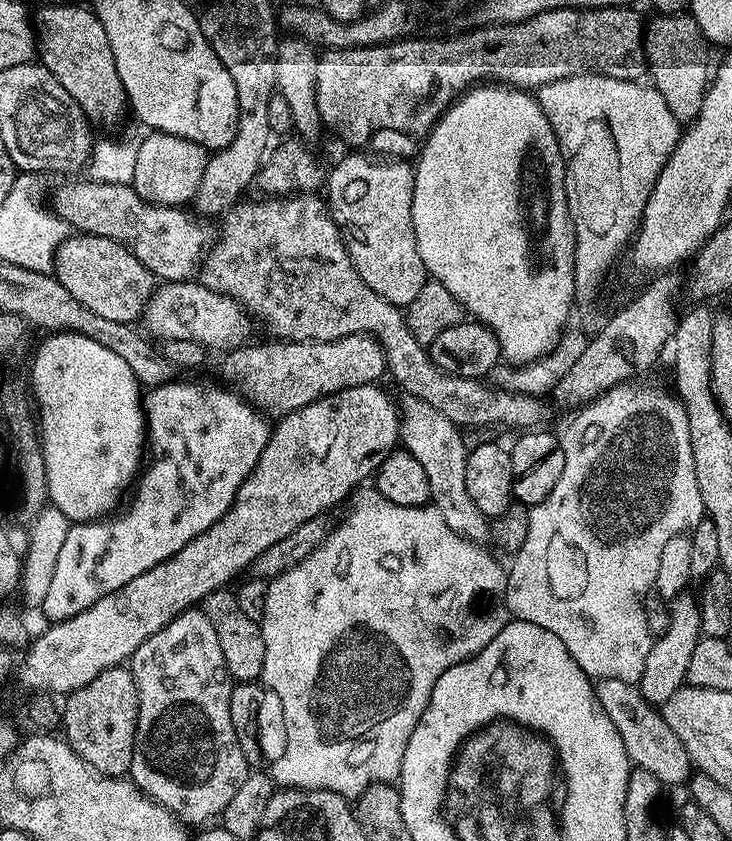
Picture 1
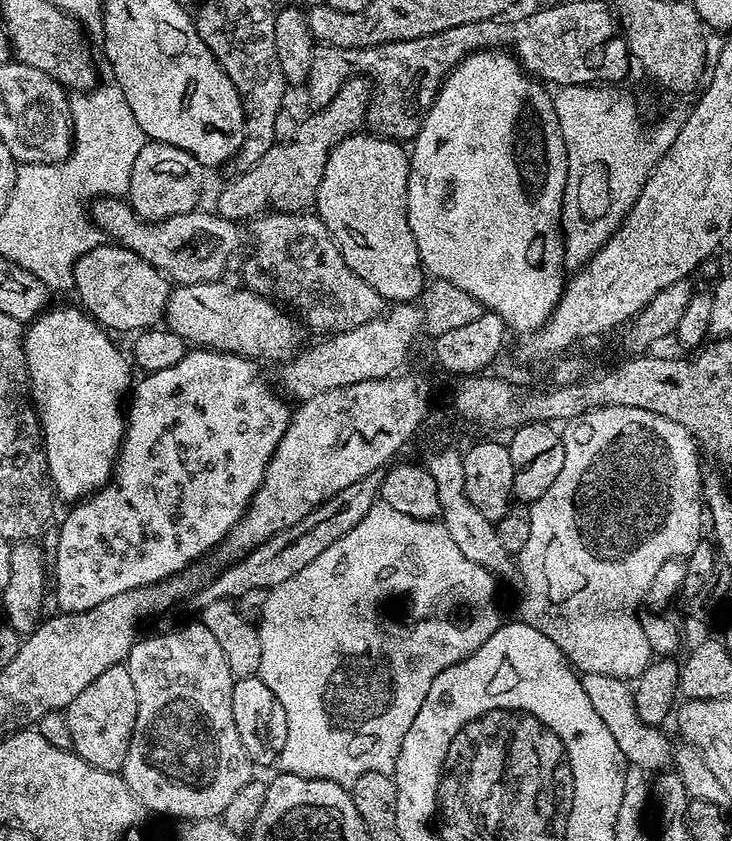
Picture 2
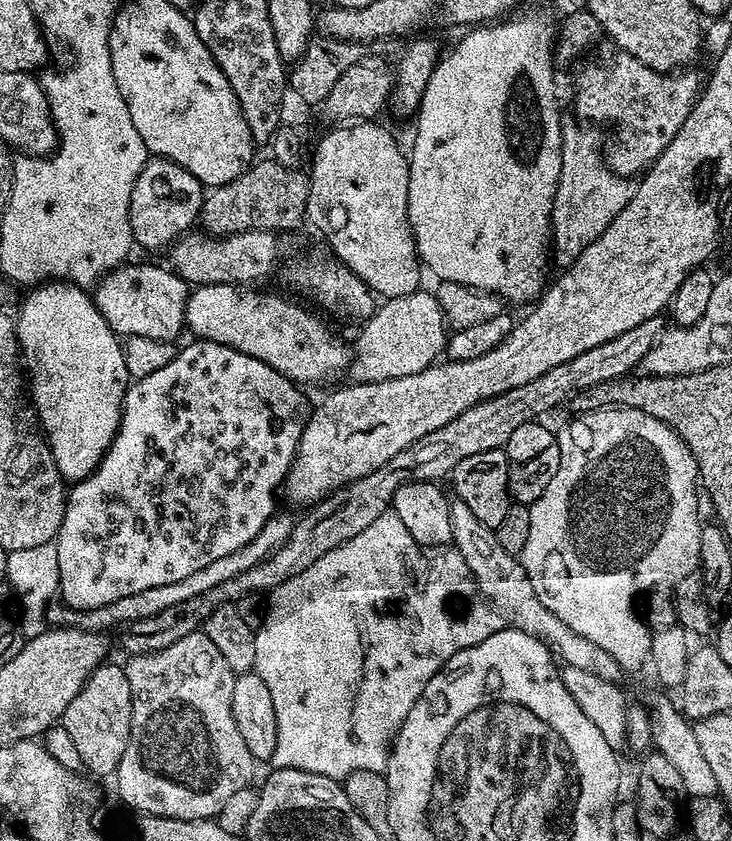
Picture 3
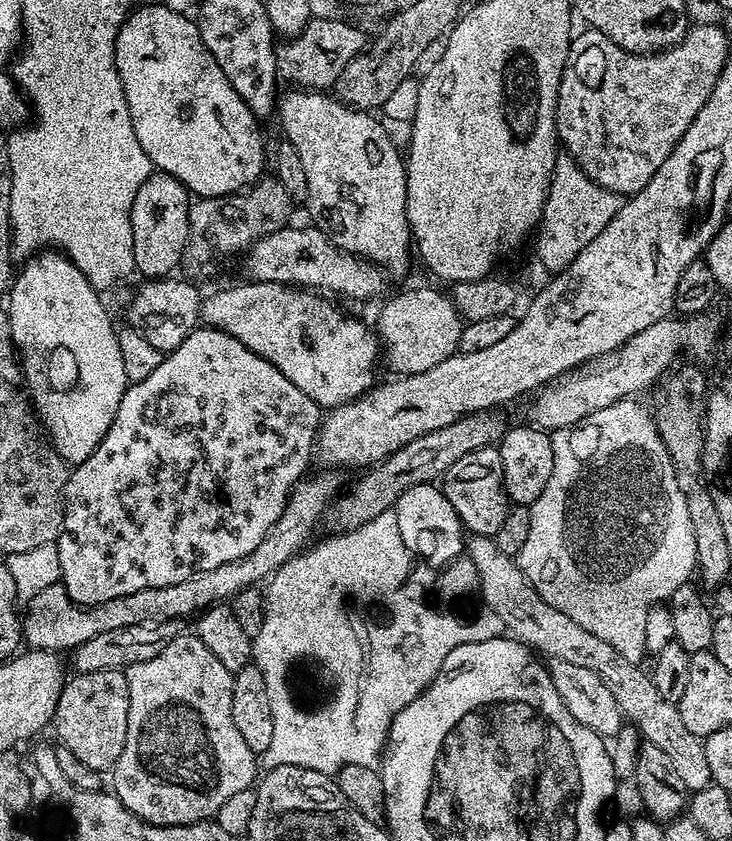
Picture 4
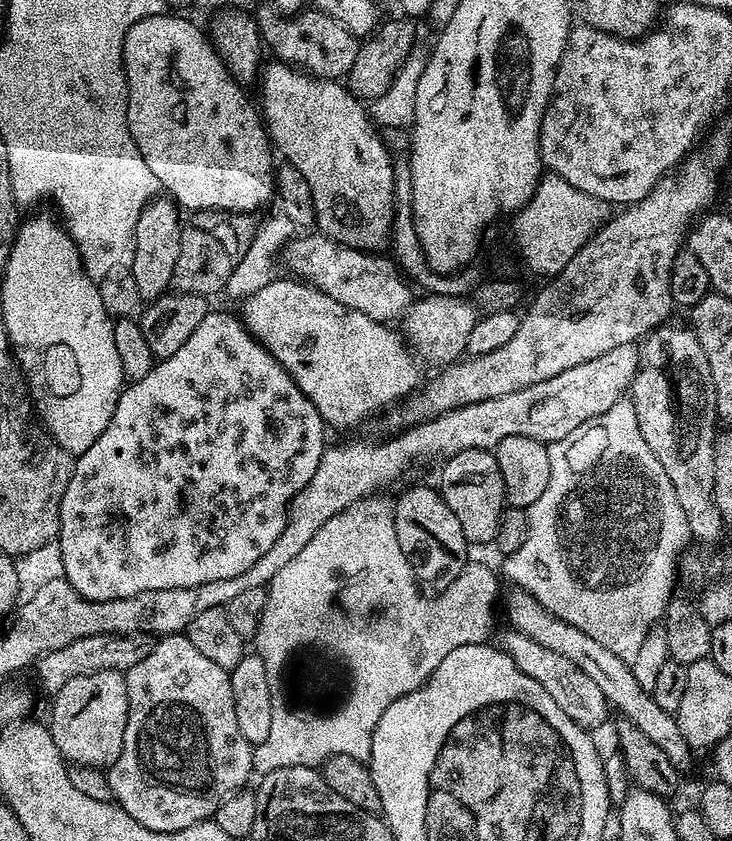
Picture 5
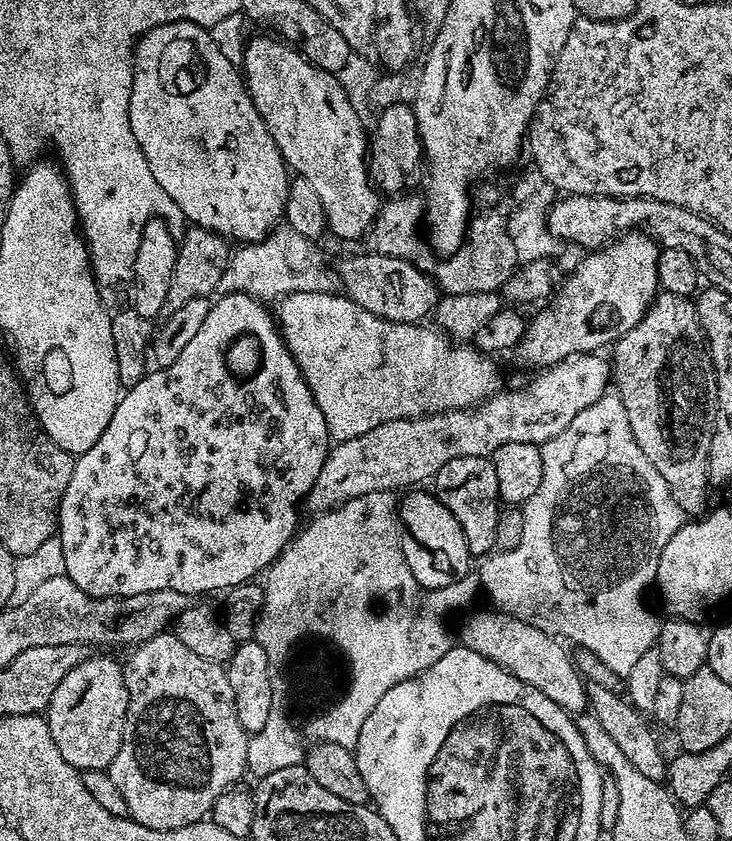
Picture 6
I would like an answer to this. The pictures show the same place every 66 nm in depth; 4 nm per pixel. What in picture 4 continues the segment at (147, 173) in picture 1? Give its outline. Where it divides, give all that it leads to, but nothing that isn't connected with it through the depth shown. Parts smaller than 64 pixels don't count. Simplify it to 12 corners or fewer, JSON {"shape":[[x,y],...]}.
{"shape":[[156,170],[130,210],[135,271],[173,275],[188,244],[188,187]]}

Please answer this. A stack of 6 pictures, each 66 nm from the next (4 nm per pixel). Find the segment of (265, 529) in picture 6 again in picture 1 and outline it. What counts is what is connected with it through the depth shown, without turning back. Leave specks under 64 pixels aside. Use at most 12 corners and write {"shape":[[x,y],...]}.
{"shape":[[239,391],[143,393],[128,508],[69,527],[42,605],[82,614],[230,510],[270,420]]}

